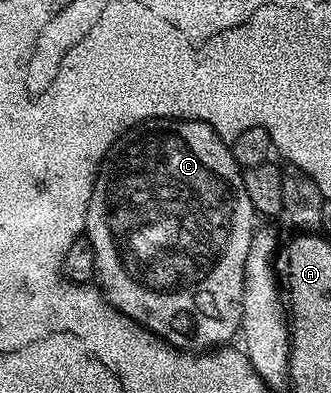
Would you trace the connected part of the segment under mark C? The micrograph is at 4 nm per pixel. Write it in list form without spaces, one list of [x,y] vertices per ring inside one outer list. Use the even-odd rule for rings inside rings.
[[[156,118],[148,122],[143,122],[140,126],[133,126],[131,130],[121,134],[119,138],[110,147],[106,153],[106,159],[103,160],[102,166],[98,169],[98,179],[94,181],[94,191],[92,192],[92,200],[88,204],[88,212],[86,213],[86,229],[85,237],[92,240],[92,252],[96,252],[96,282],[103,294],[106,295],[106,301],[111,302],[121,314],[128,316],[132,320],[136,320],[140,325],[145,326],[158,338],[162,338],[165,342],[169,342],[171,346],[176,346],[180,350],[189,350],[191,352],[202,352],[207,348],[218,348],[223,344],[231,341],[230,337],[239,333],[242,325],[242,293],[244,292],[244,264],[248,260],[248,248],[254,239],[256,229],[256,215],[252,200],[248,200],[248,192],[244,188],[244,180],[242,179],[242,167],[236,164],[236,160],[232,156],[230,147],[219,134],[208,124],[197,122],[196,120],[184,120],[183,118]]]

